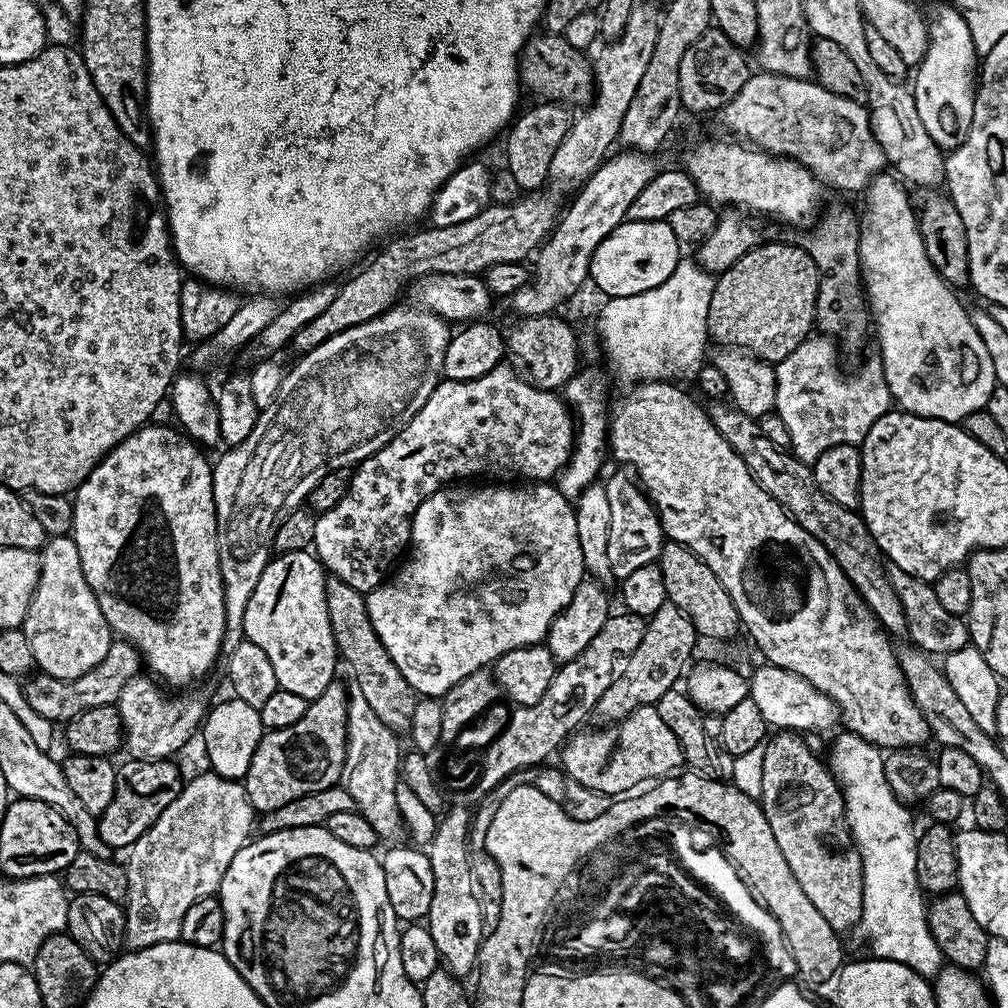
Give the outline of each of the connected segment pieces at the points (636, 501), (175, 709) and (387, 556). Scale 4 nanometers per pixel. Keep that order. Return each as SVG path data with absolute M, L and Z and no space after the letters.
M616 472L604 484L607 501L610 502L611 519L606 554L610 558L610 570L617 581L625 580L634 570L659 561L660 551L666 541L656 505L649 500L644 489L631 475Z
M135 678L129 681L128 685L126 685L126 687L122 690L120 699L118 701L118 707L120 709L120 720L122 723L124 723L124 739L122 741L123 751L125 753L128 751L127 755L133 760L167 760L169 758L175 757L175 752L178 751L179 748L182 747L183 744L186 743L192 735L195 737L197 735L198 729L203 724L206 715L206 705L204 706L204 700L199 696L198 693L192 692L196 690L184 690L179 694L172 694L176 695L172 697L163 696L163 694L160 693L156 688L144 688L144 684L141 680L142 679L140 678Z
M501 366L490 370L490 374L482 374L482 378L466 382L441 379L426 406L414 414L411 422L385 448L360 461L351 473L342 502L316 516L314 551L335 579L365 594L383 584L389 575L388 567L396 559L399 561L409 547L412 519L418 506L451 485L451 480L464 480L467 476L521 476L524 482L548 482L559 477L572 457L573 413L555 391L537 388L520 376Z

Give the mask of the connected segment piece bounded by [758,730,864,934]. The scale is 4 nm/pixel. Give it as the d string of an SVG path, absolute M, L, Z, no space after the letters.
M787 730L777 731L775 735L763 745L762 786L758 799L770 822L770 830L774 830L774 839L782 849L782 855L794 878L798 878L798 886L802 886L806 898L814 902L822 918L830 922L835 932L844 934L847 928L855 929L859 925L864 909L864 867L844 818L844 793L827 763L821 757L820 760L816 757L817 753L808 747L803 735Z

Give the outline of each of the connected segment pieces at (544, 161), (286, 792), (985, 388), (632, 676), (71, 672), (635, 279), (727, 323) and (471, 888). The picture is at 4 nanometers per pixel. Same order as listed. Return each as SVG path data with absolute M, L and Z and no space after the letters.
M536 102L529 112L523 112L515 117L514 123L507 129L508 145L504 148L504 156L508 159L506 168L518 186L525 193L532 194L548 184L550 162L554 159L554 150L562 146L562 138L566 138L570 115L564 104L551 102Z
M334 682L330 686L326 686L326 690L322 690L322 694L318 694L318 698L311 701L306 710L306 714L302 714L302 718L298 718L298 722L294 722L294 726L286 726L285 728L273 728L265 731L261 741L258 742L258 748L255 750L247 773L245 773L242 783L244 791L248 793L248 800L251 802L253 809L257 813L273 812L278 810L278 806L286 806L286 802L294 802L294 798L302 798L306 794L314 794L318 790L326 790L327 788L335 788L341 783L344 774L344 759L346 758L346 746L348 745L348 688L340 685L340 682Z
M881 174L874 177L872 183L868 185L866 189L867 196L868 201L864 204L864 216L862 212L860 226L860 274L864 281L870 316L874 321L874 336L880 339L878 355L881 362L884 363L884 373L886 374L886 382L890 386L892 399L903 411L913 412L916 416L925 416L926 418L949 422L963 422L970 414L985 411L988 407L990 394L998 387L996 375L994 374L994 362L990 362L990 354L986 350L986 342L982 342L982 338L972 321L969 309L964 309L963 302L952 293L955 291L940 277L938 270L930 262L928 251L922 242L920 223L917 222L916 215L912 209L912 197L909 189L895 175Z
M663 604L653 616L647 617L642 642L638 642L638 650L634 650L634 654L630 654L630 658L624 661L610 682L606 694L598 698L594 716L597 716L600 722L619 722L642 706L655 706L658 698L666 694L666 690L677 687L676 679L685 675L689 667L688 659L691 658L696 643L698 637L691 618L682 610L678 610L678 606Z
M71 535L54 536L42 549L40 581L32 595L22 630L34 650L36 668L56 679L76 679L106 657L114 641L112 627L106 622L82 574L78 546Z
M625 219L594 250L590 270L591 283L596 283L605 293L605 297L629 296L642 294L654 286L662 286L682 259L682 245L674 238L674 230L670 230L667 220L654 222L638 222Z
M761 243L752 248L734 266L715 277L714 294L710 298L708 334L717 345L743 348L760 360L779 362L798 350L803 340L813 335L816 323L816 303L820 289L820 269L799 243Z
M456 808L445 820L441 819L436 826L426 851L430 858L430 866L434 866L434 899L430 901L430 910L426 917L426 927L430 938L434 938L434 946L438 946L443 967L457 978L473 975L478 964L480 944L485 936L482 932L483 912L480 909L480 897L477 885L470 878L470 851L468 845L470 812L464 808Z

